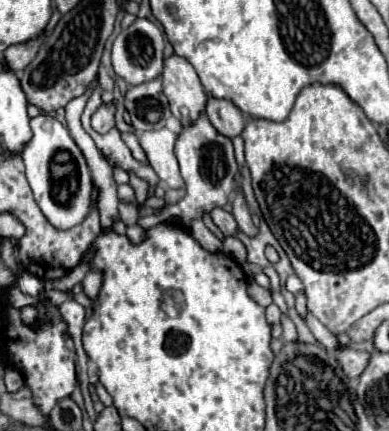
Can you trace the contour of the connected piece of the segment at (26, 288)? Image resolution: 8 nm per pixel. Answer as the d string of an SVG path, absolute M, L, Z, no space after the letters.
M22 274L22 278L18 280L18 288L28 294L28 296L38 296L44 290L44 282L32 274Z

